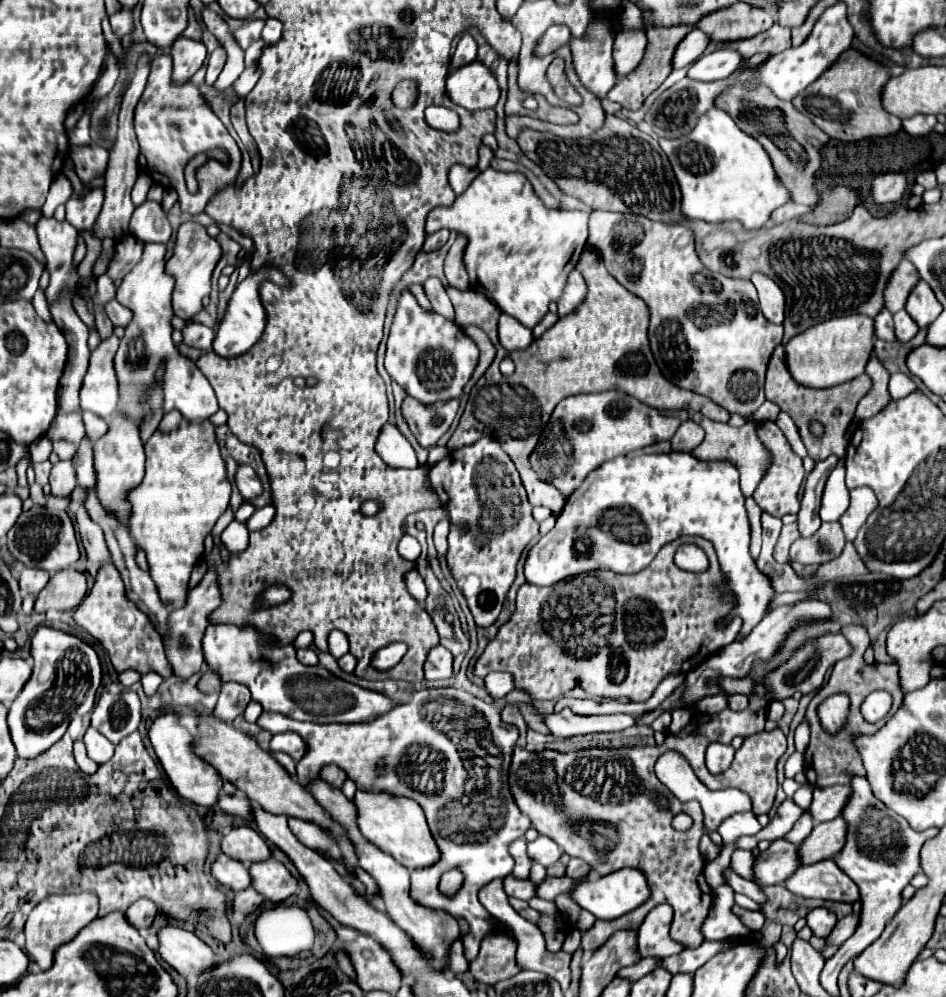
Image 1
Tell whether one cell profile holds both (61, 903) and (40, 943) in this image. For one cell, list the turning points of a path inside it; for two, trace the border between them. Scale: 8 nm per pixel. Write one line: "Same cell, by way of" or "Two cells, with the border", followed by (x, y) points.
Same cell, by way of (61, 917), (53, 927), (43, 932)

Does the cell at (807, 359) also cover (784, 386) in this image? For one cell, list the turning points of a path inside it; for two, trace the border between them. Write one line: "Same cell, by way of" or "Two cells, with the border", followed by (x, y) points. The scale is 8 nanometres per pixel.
Two cells, with the border (785, 345), (786, 366), (789, 367), (790, 376), (793, 376), (793, 379), (798, 384), (806, 388), (828, 389), (854, 380), (854, 378), (859, 376)

